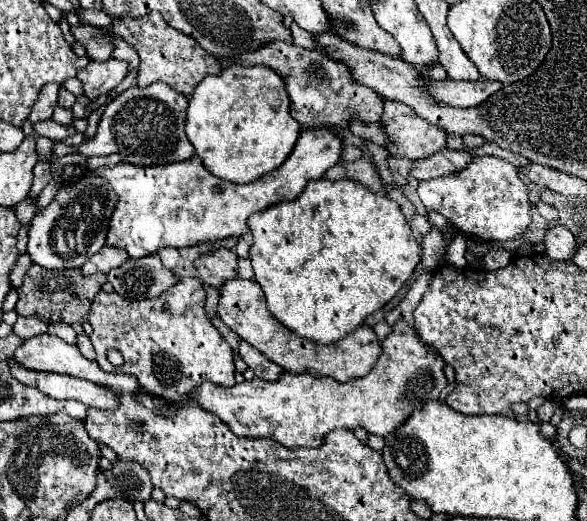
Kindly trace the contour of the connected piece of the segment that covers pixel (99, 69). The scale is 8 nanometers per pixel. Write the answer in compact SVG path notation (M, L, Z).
M106 60L106 62L90 62L86 68L78 70L78 80L84 86L84 96L90 100L104 96L112 88L116 88L128 72L128 64L122 60Z

